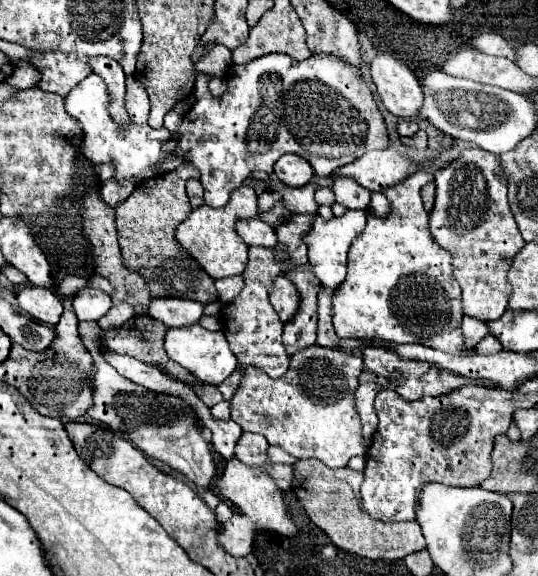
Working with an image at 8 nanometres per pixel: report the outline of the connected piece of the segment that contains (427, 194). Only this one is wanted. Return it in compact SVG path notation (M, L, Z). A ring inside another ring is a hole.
M428 182L422 188L422 200L424 200L424 210L426 212L430 212L432 206L434 206L434 194L436 194L436 184L434 182Z

